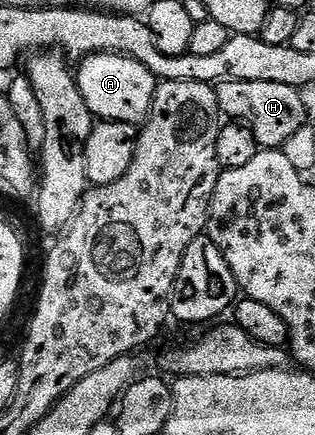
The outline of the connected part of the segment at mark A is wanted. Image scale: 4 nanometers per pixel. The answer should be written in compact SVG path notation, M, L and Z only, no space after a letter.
M90 55L80 60L75 78L87 101L87 109L98 120L119 121L134 125L144 124L153 110L153 98L157 92L159 80L139 61L126 55Z

